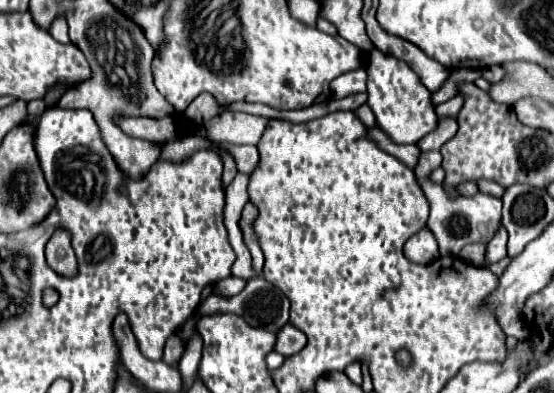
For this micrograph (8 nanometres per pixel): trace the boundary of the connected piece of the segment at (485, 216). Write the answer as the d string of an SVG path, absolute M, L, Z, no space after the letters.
M423 152L419 158L419 164L415 168L415 176L431 204L431 216L427 220L427 226L435 234L439 242L441 256L457 256L459 250L473 242L489 242L493 234L497 234L497 226L501 226L501 200L489 194L475 194L471 198L459 196L449 198L439 184L429 182L429 172L441 166L442 155L439 152Z

